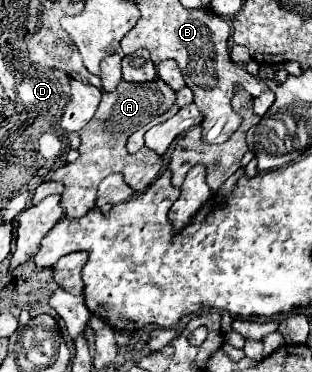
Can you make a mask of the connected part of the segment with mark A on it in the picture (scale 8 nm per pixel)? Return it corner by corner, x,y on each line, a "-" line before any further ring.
159,79
143,83
143,85
131,85
127,81
121,81
113,93
103,93
103,99
95,111
95,117
79,131
79,137
81,137
79,157
73,163
59,167
51,175
55,177
55,181
61,181
64,185
61,205
69,219
83,217
95,207
97,185
109,173
121,173
125,183
135,193
141,193
143,189
149,187
149,183
153,183
159,177
165,165
163,159
141,159
139,155
131,155
125,143
131,133
141,129
155,115
165,113
173,103
175,103
175,91
171,91

